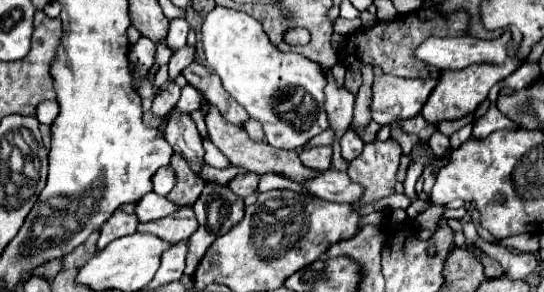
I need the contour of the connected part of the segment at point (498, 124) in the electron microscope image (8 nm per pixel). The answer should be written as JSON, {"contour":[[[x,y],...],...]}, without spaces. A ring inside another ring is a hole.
{"contour":[[[490,104],[486,114],[476,118],[474,128],[472,128],[472,138],[486,138],[488,134],[492,134],[498,128],[514,128],[516,130],[518,126],[514,126],[508,118],[504,118],[504,114],[500,114],[500,110],[494,104]]]}

